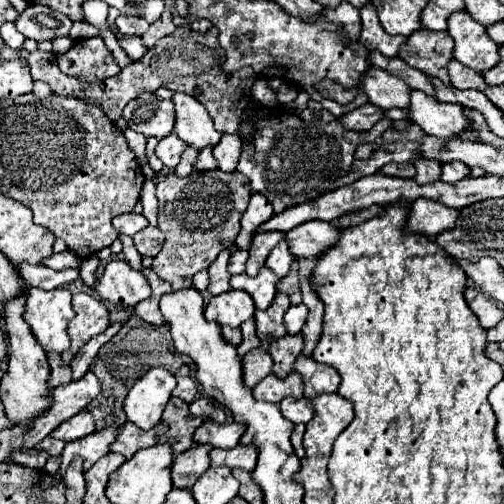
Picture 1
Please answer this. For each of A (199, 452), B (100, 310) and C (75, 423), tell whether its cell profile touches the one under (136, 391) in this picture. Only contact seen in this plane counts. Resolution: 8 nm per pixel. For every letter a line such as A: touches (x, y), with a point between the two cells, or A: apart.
A: apart
B: apart
C: apart

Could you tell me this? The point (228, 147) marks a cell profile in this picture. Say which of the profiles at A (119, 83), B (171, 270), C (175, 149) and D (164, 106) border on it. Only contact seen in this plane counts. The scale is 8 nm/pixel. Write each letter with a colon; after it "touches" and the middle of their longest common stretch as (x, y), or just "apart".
A: touches (230, 133)
B: touches (226, 172)
C: apart
D: apart

